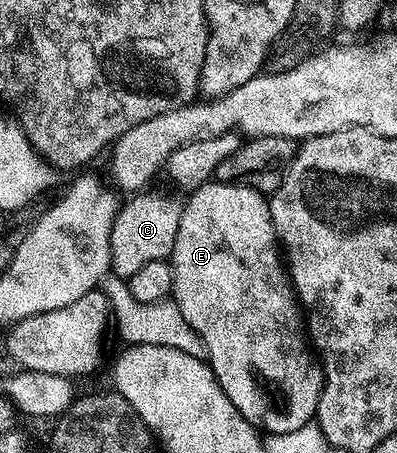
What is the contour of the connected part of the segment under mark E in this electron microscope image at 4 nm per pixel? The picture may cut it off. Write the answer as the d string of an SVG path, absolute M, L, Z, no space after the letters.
M207 182L201 184L200 187L193 187L190 194L192 197L185 204L183 202L180 208L177 237L174 239L170 257L172 265L171 299L176 301L178 310L182 310L182 318L186 318L186 322L190 326L194 326L194 330L202 338L206 363L212 373L216 375L218 386L222 386L226 398L230 398L230 402L234 402L238 414L242 414L242 418L249 420L253 428L277 436L313 423L316 407L320 401L320 392L324 389L324 370L321 361L317 359L310 347L310 341L306 335L306 320L302 315L302 305L295 288L292 287L291 275L282 259L282 248L276 239L276 227L272 224L272 215L268 209L265 193L258 192L254 188L249 188L247 184L239 182L231 184Z

